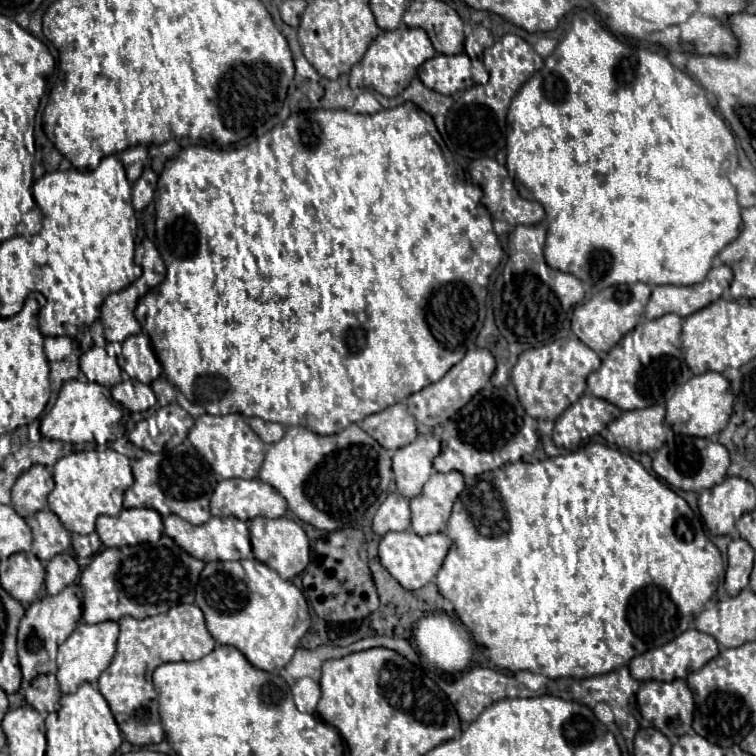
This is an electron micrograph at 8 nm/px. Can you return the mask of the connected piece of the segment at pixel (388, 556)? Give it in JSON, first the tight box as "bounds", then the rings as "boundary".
{"bounds":[378,529,452,591],"boundary":[[[406,529],[406,531],[400,531],[400,533],[386,533],[384,539],[380,541],[378,555],[380,555],[380,563],[390,571],[390,575],[404,589],[416,591],[436,577],[450,545],[452,545],[452,539],[446,533],[432,533],[432,535],[420,537],[412,529]]]}

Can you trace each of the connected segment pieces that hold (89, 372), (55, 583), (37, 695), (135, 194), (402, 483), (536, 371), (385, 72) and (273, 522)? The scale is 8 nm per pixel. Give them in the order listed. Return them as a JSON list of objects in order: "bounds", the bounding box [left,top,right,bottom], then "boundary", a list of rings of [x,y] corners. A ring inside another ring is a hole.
[{"bounds":[80,347,122,387],"boundary":[[[90,347],[86,353],[82,353],[80,369],[88,381],[104,387],[114,387],[122,381],[122,369],[118,367],[116,359],[108,357],[104,347]]]},{"bounds":[46,553,80,595],"boundary":[[[60,553],[60,555],[52,557],[46,565],[46,589],[48,589],[48,593],[50,595],[60,593],[66,585],[70,585],[78,579],[78,573],[80,573],[80,567],[72,555]]]},{"bounds":[26,675,62,715],"boundary":[[[39,675],[26,691],[26,703],[46,715],[60,708],[60,695],[62,691],[54,675]]]},{"bounds":[132,167,158,211],"boundary":[[[148,167],[144,169],[142,177],[132,183],[132,205],[135,211],[141,211],[153,200],[156,181],[158,181],[158,175]]]},{"bounds":[392,435,440,499],"boundary":[[[418,435],[414,443],[400,447],[392,457],[394,479],[398,491],[412,499],[420,495],[420,489],[432,473],[432,461],[440,453],[440,439],[434,435]]]},{"bounds":[510,339,600,421],"boundary":[[[558,339],[538,349],[528,349],[520,353],[510,379],[518,391],[518,399],[526,413],[534,419],[554,421],[562,411],[576,403],[586,389],[588,373],[600,367],[600,357],[588,349],[580,339]]]},{"bounds":[350,27,436,97],"boundary":[[[406,27],[406,29],[396,29],[396,31],[380,31],[380,35],[368,47],[364,59],[352,67],[350,87],[352,89],[372,87],[378,93],[382,93],[384,97],[396,97],[408,87],[410,79],[416,75],[416,69],[434,55],[436,51],[428,35],[424,33],[424,29]]]},{"bounds":[250,517,310,579],"boundary":[[[256,517],[256,519],[252,519],[250,543],[252,543],[254,557],[258,561],[264,561],[270,569],[280,573],[280,577],[284,577],[284,579],[292,579],[294,575],[302,573],[310,561],[308,535],[304,533],[304,529],[296,521],[290,521],[286,517],[278,517],[278,519]]]}]

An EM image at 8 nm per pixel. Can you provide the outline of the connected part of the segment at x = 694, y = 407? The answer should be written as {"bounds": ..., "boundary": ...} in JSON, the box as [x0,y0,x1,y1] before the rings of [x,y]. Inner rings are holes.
{"bounds":[666,371,734,437],"boundary":[[[716,371],[694,375],[684,385],[678,385],[676,393],[666,403],[666,423],[676,433],[682,433],[682,435],[712,437],[726,427],[726,423],[732,415],[732,401],[734,401],[734,395],[732,395],[730,383],[724,375],[720,375]]]}

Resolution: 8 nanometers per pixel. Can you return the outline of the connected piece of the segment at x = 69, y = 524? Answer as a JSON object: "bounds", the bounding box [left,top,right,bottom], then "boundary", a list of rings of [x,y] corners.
{"bounds":[48,449,134,535],"boundary":[[[106,449],[76,451],[58,459],[54,465],[54,481],[56,487],[48,495],[50,509],[58,515],[68,531],[88,535],[94,531],[94,523],[100,515],[118,515],[122,511],[124,491],[134,483],[134,477],[130,459],[114,449]]]}

